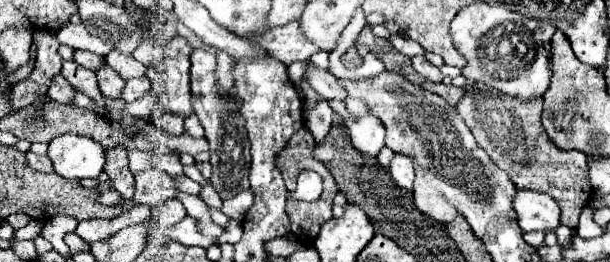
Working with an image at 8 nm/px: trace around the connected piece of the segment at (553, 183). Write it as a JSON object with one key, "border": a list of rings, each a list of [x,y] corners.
{"border":[[[467,84],[467,94],[457,104],[457,112],[473,132],[477,144],[501,170],[509,174],[515,186],[521,186],[521,190],[545,192],[555,198],[561,208],[561,224],[577,228],[579,214],[593,196],[587,176],[587,158],[579,150],[561,150],[549,142],[549,136],[541,126],[541,98],[533,102],[519,102],[515,98],[497,94],[497,90],[491,86]]]}

